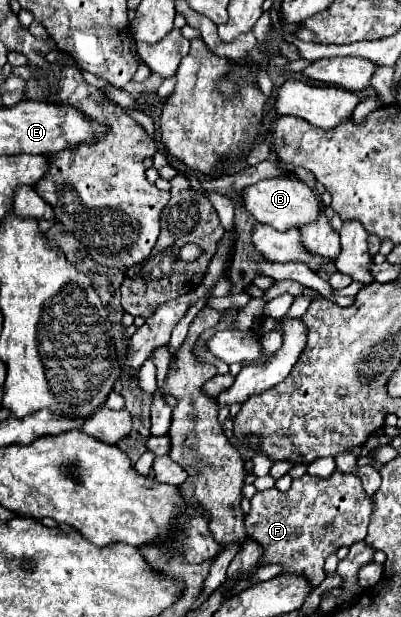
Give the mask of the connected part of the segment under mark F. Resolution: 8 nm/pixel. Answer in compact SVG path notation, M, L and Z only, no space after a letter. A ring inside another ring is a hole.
M334 472L330 478L318 478L304 474L302 478L292 482L292 488L288 492L278 492L278 488L266 490L266 492L256 492L256 496L250 500L252 508L244 518L246 534L250 540L258 542L262 546L262 564L280 564L284 574L296 574L304 576L312 588L316 588L324 578L324 560L334 554L340 546L352 546L354 542L360 542L366 538L366 528L370 514L374 510L374 498L370 498L362 490L362 482L354 474L342 474Z

